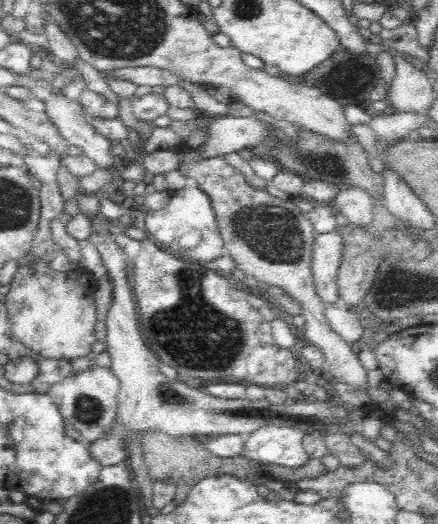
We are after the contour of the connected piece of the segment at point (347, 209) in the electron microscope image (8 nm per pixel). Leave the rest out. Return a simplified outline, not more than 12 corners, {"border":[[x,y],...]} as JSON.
{"border":[[348,187],[335,195],[331,207],[361,227],[371,221],[374,197]]}

